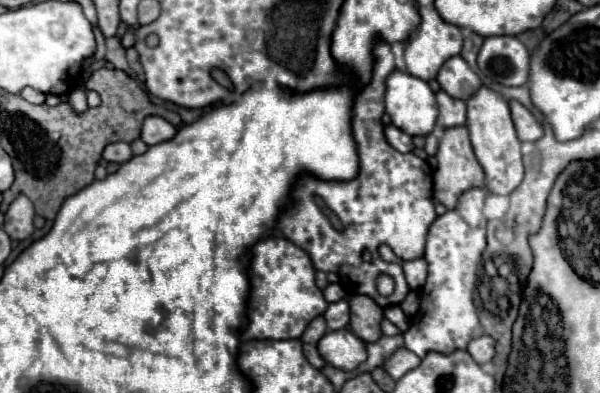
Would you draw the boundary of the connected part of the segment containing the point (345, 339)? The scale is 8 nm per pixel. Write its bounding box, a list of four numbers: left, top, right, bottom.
[318,328,366,370]

